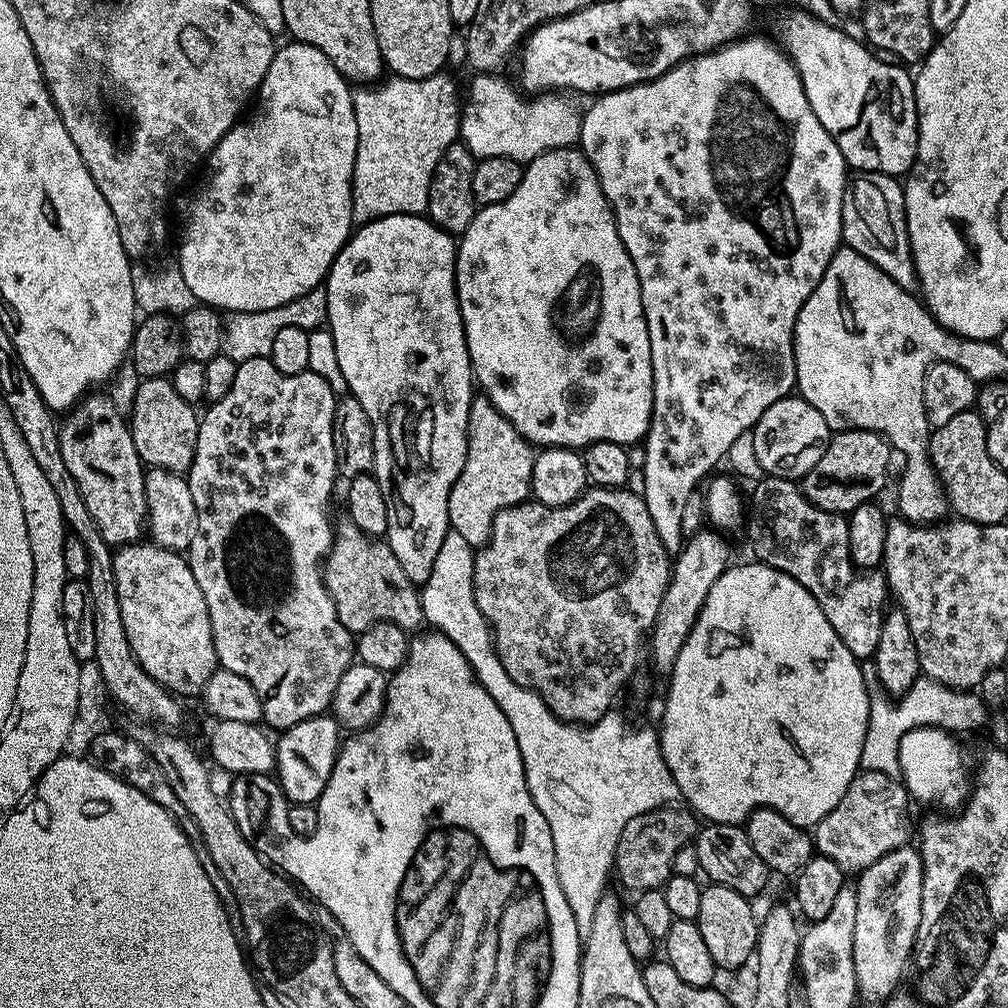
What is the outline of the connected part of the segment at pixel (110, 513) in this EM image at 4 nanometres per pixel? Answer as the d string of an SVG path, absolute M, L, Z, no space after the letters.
M108 394L96 395L85 396L75 408L63 417L64 424L62 420L58 428L62 459L65 460L66 470L70 470L74 482L78 482L82 502L86 502L86 510L90 510L90 518L94 518L104 541L113 546L135 544L143 537L140 536L143 532L145 535L148 519L146 486L144 485L146 465L140 459L138 450L134 446L129 421L122 414L118 414L117 407L114 406L114 402Z

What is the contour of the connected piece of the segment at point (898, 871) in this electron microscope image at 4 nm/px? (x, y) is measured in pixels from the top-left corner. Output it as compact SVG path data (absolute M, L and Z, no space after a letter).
M912 846L878 858L874 866L859 873L860 881L854 884L858 898L858 914L854 917L854 974L861 1001L883 1005L905 979L922 918L923 877L919 851Z

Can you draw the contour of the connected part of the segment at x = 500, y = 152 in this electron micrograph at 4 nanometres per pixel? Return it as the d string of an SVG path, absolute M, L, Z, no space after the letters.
M476 74L473 77L462 104L459 135L473 156L481 160L510 158L527 162L550 150L573 147L579 141L582 112L567 100L567 95L540 94L529 98L500 80L504 78L499 75Z

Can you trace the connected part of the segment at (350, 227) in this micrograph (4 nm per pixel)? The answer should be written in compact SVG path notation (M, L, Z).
M288 42L285 48L284 45L277 47L274 58L270 62L270 70L266 70L266 78L262 78L260 83L254 107L247 115L237 120L235 126L216 144L210 157L212 177L208 180L208 188L202 189L193 198L192 205L188 208L188 217L184 220L184 233L180 236L178 267L182 278L186 278L186 286L190 286L193 301L210 308L223 310L228 314L261 312L262 310L274 310L286 302L294 302L294 298L304 296L307 292L313 292L325 283L328 271L332 269L334 258L354 231L352 175L358 150L358 122L354 118L352 93L353 89L350 87L349 81L345 80L342 73L333 66L330 58L326 58L326 54L322 54L322 50L299 42Z

